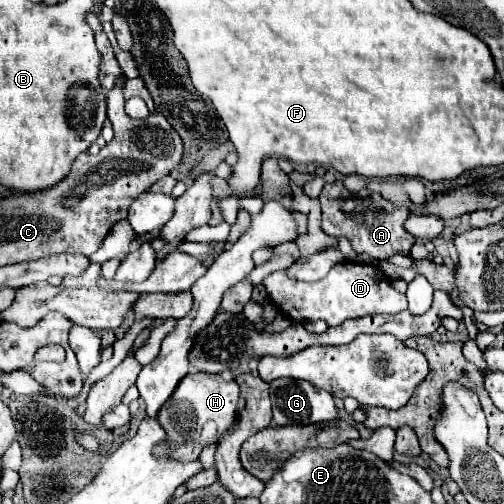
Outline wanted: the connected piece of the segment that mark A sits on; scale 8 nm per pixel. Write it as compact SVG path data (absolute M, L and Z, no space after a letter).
M338 180L334 184L326 184L320 194L322 206L322 230L328 236L346 236L356 252L366 252L374 260L384 260L394 254L410 256L410 248L414 244L414 236L404 230L404 220L408 218L406 208L392 206L378 190L366 188L364 194L350 194L346 186Z

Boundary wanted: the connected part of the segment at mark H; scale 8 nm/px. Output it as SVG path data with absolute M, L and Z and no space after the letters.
M188 374L182 378L182 382L178 384L178 388L174 390L174 394L170 396L170 400L160 408L158 412L158 422L162 424L162 428L166 430L166 436L170 442L176 444L176 454L174 458L182 458L182 462L188 460L196 460L200 456L200 450L206 444L212 444L214 440L218 440L222 436L222 432L234 422L236 416L236 404L238 404L238 386L234 380L224 380L218 374Z

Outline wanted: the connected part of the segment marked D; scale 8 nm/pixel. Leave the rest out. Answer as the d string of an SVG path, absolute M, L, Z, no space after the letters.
M340 262L336 264L326 278L316 282L300 282L290 280L284 272L274 272L262 280L268 288L268 294L274 304L280 306L284 316L290 316L294 322L304 320L324 320L328 326L338 326L344 320L370 316L378 312L398 314L402 312L408 302L406 296L394 290L392 282L380 274L380 268L372 264L358 264L358 262Z

